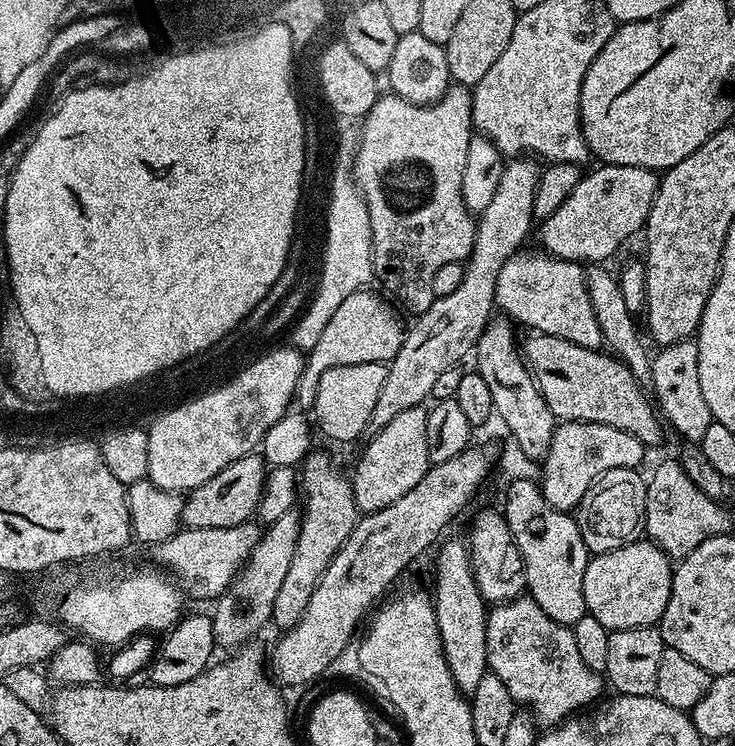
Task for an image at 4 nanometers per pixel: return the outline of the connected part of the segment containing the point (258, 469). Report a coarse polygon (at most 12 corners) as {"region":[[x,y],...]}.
{"region":[[249,454],[184,496],[183,527],[218,530],[257,515],[266,461]]}

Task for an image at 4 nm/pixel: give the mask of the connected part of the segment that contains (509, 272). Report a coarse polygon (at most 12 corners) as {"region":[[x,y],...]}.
{"region":[[540,250],[502,266],[496,308],[599,349],[585,269]]}

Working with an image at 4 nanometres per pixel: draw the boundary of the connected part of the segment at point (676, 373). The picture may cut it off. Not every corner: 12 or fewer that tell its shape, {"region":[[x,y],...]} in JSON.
{"region":[[693,339],[663,345],[649,381],[667,425],[698,444],[714,421]]}

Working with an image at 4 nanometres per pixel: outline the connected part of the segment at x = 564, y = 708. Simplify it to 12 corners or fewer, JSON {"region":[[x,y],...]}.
{"region":[[527,594],[489,611],[488,671],[541,729],[605,695]]}

